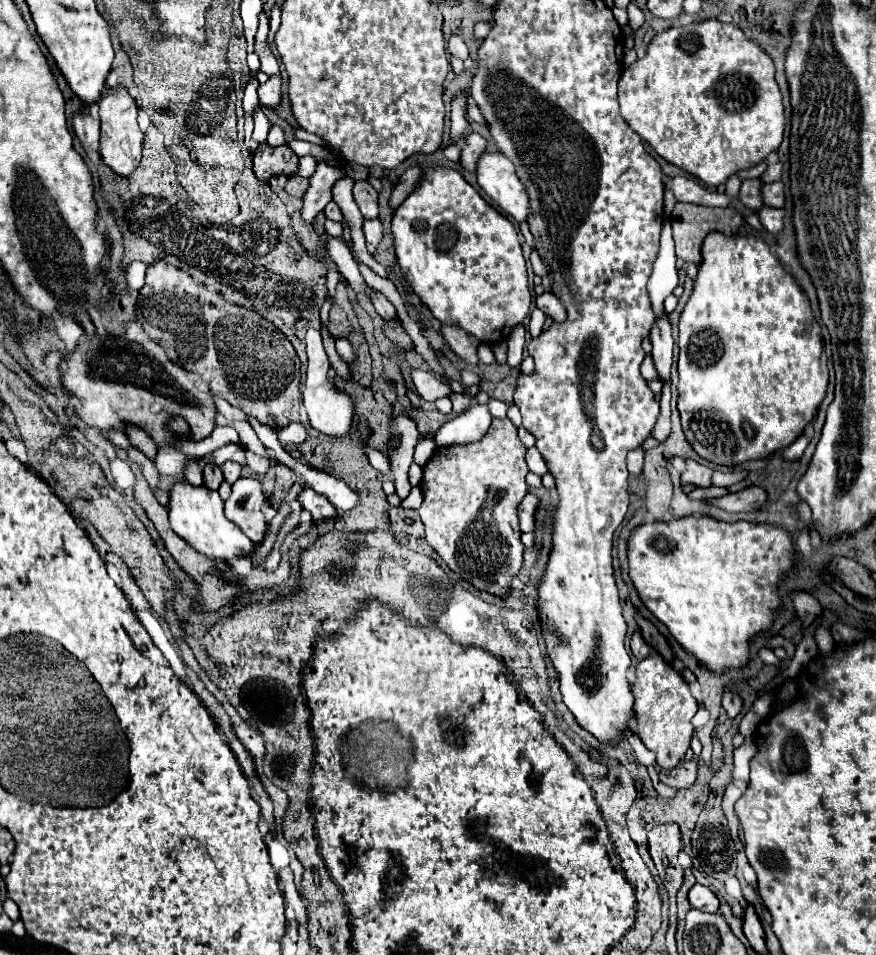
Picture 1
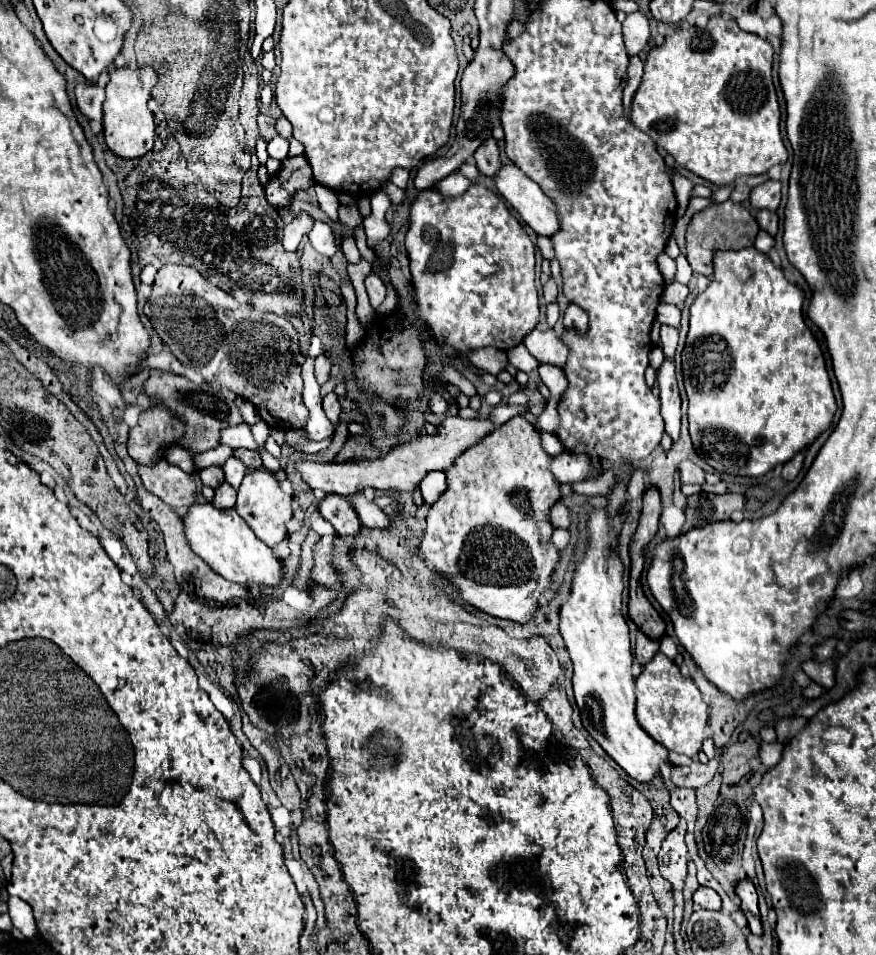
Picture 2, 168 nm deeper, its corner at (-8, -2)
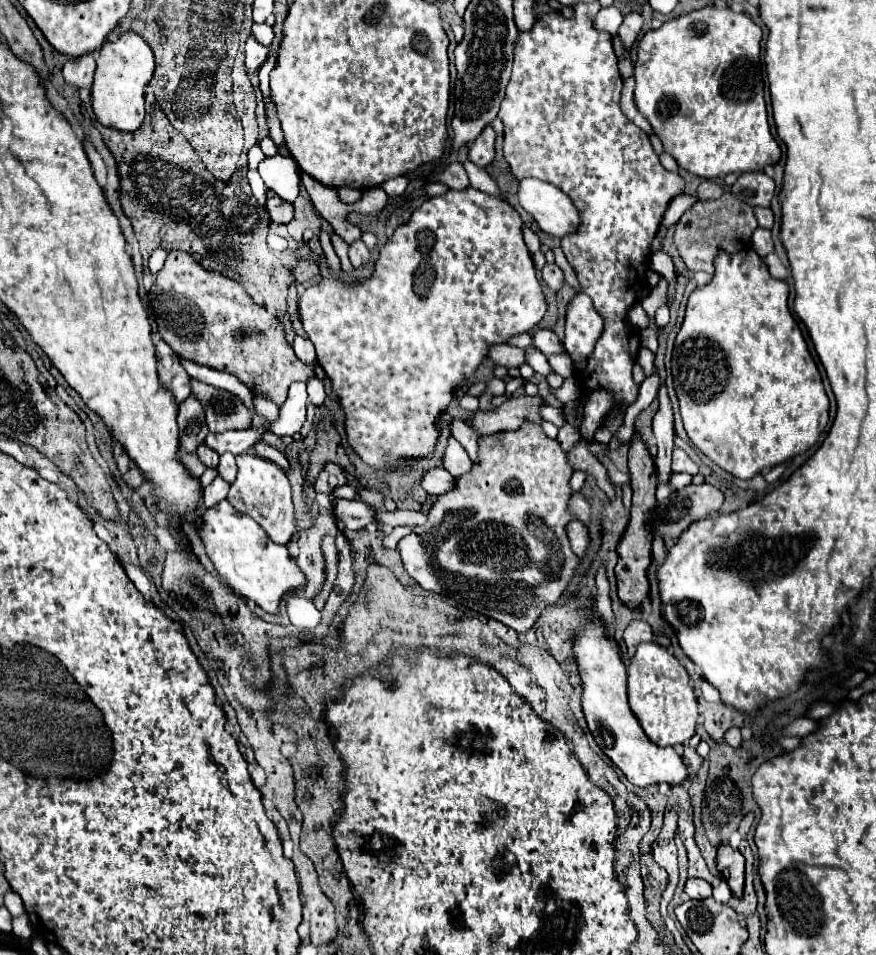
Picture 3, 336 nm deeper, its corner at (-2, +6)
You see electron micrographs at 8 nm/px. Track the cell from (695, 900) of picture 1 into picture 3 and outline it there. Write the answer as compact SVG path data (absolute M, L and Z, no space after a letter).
M688 878L686 886L684 886L684 892L686 892L690 898L702 900L702 898L708 898L708 896L712 896L712 886L710 886L706 880Z

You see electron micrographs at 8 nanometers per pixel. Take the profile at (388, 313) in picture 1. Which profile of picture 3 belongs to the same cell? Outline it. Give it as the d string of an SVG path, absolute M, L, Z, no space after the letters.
M358 238L358 240L354 240L354 242L348 246L348 256L350 256L352 266L360 268L360 266L366 266L366 262L370 260L370 250L368 250L366 244Z

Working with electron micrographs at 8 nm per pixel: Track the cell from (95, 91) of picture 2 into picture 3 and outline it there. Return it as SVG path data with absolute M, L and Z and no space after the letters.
M84 54L80 58L70 58L64 64L64 80L76 88L90 88L96 70L94 54Z

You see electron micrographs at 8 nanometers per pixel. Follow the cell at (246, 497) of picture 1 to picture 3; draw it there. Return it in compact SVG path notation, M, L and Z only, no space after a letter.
M240 454L236 456L238 464L238 476L230 486L228 502L240 510L242 514L254 518L276 544L286 544L298 534L296 526L296 514L292 508L292 494L290 494L290 482L280 466L274 462L260 458L256 454Z

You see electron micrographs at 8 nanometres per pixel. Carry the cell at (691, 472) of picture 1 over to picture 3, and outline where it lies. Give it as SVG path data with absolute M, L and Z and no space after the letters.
M676 448L674 458L672 458L672 470L674 472L688 472L694 476L694 474L698 474L698 464L682 448Z

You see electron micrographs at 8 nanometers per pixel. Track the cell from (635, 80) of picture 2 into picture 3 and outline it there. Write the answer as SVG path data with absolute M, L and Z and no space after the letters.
M628 78L628 80L624 82L620 106L622 106L622 112L624 112L634 124L638 124L646 134L648 134L648 130L652 130L650 124L648 124L648 120L638 114L638 108L636 108L636 104L634 104L634 78Z

